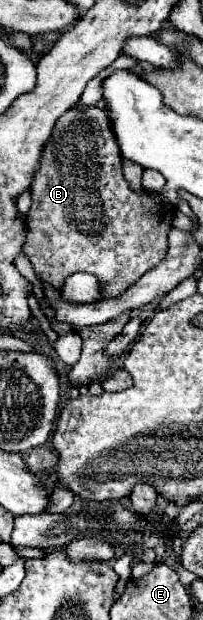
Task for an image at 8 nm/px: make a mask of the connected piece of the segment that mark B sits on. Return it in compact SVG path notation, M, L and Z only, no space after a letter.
M73 107L57 119L31 185L33 205L27 213L27 241L23 245L23 253L29 257L45 287L49 285L59 291L69 275L91 273L101 283L103 297L99 301L115 299L117 295L123 295L143 273L157 267L157 263L161 263L167 255L167 233L171 229L175 209L157 193L139 195L131 191L129 183L123 179L121 165L123 159L117 141L113 139L109 117L101 107Z

